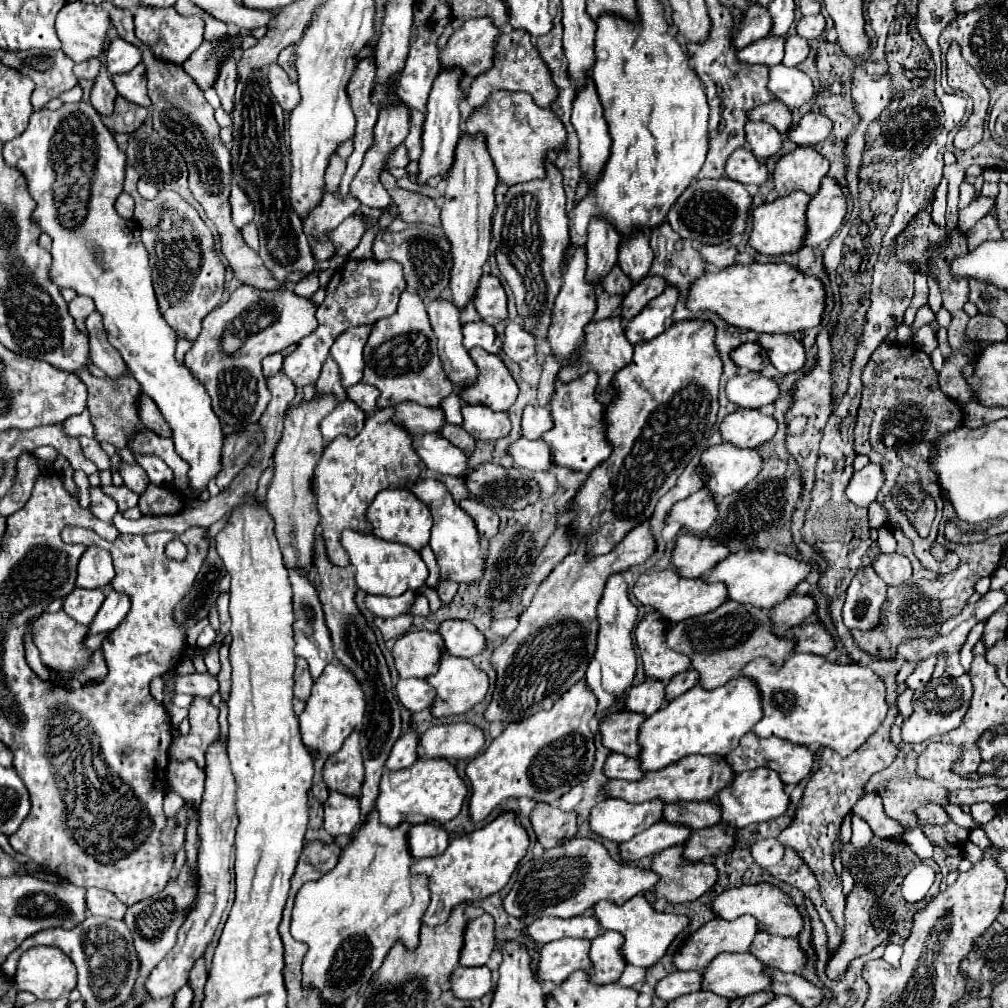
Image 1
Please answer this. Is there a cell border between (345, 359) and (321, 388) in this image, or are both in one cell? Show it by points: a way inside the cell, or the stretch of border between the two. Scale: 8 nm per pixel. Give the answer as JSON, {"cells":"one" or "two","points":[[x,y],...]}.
{"cells":"two","points":[[329,357],[332,357],[332,360],[335,360],[336,366],[338,367],[340,373],[340,382],[342,388],[346,389]]}

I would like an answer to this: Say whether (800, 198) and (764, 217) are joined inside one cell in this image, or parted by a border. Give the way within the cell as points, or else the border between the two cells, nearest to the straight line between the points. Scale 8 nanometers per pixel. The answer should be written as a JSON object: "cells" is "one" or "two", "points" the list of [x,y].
{"cells":"one","points":[[784,213]]}

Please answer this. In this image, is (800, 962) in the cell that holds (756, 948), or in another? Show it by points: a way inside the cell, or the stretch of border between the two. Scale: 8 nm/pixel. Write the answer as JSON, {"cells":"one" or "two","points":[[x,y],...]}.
{"cells":"one","points":[[767,953]]}

